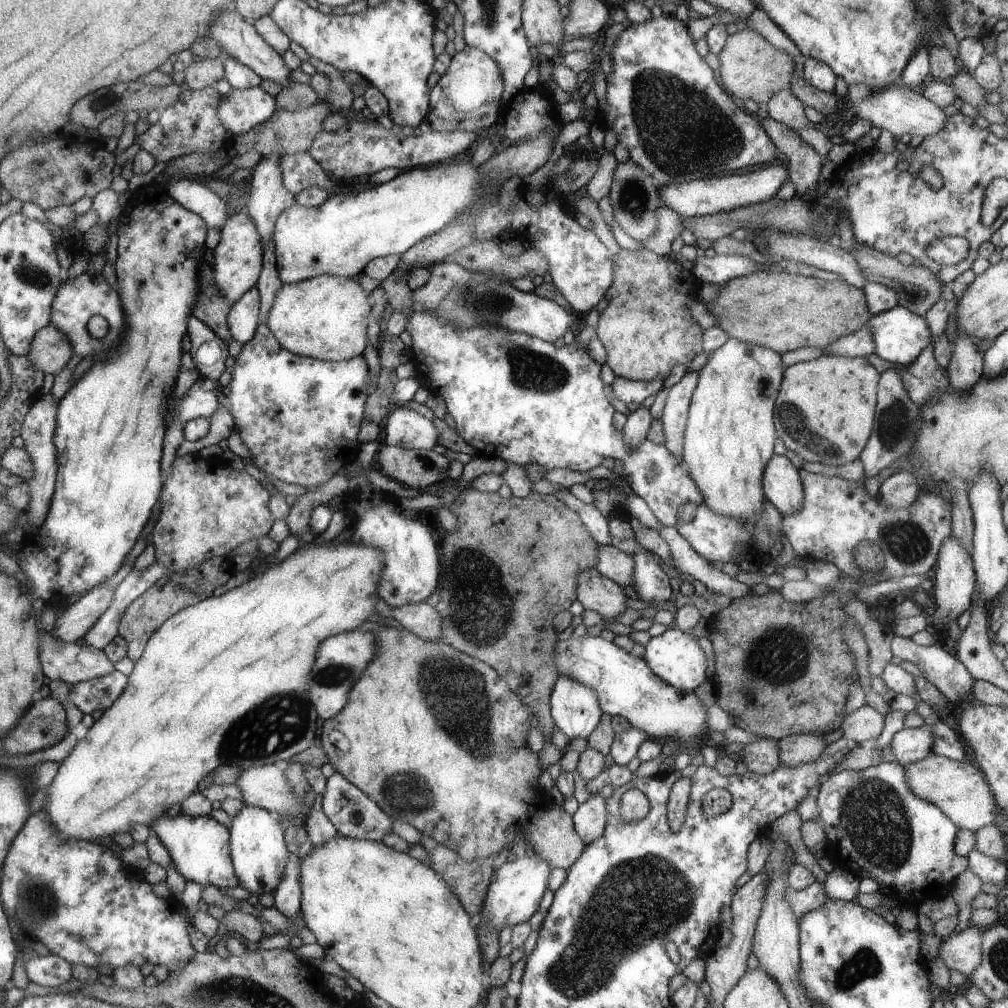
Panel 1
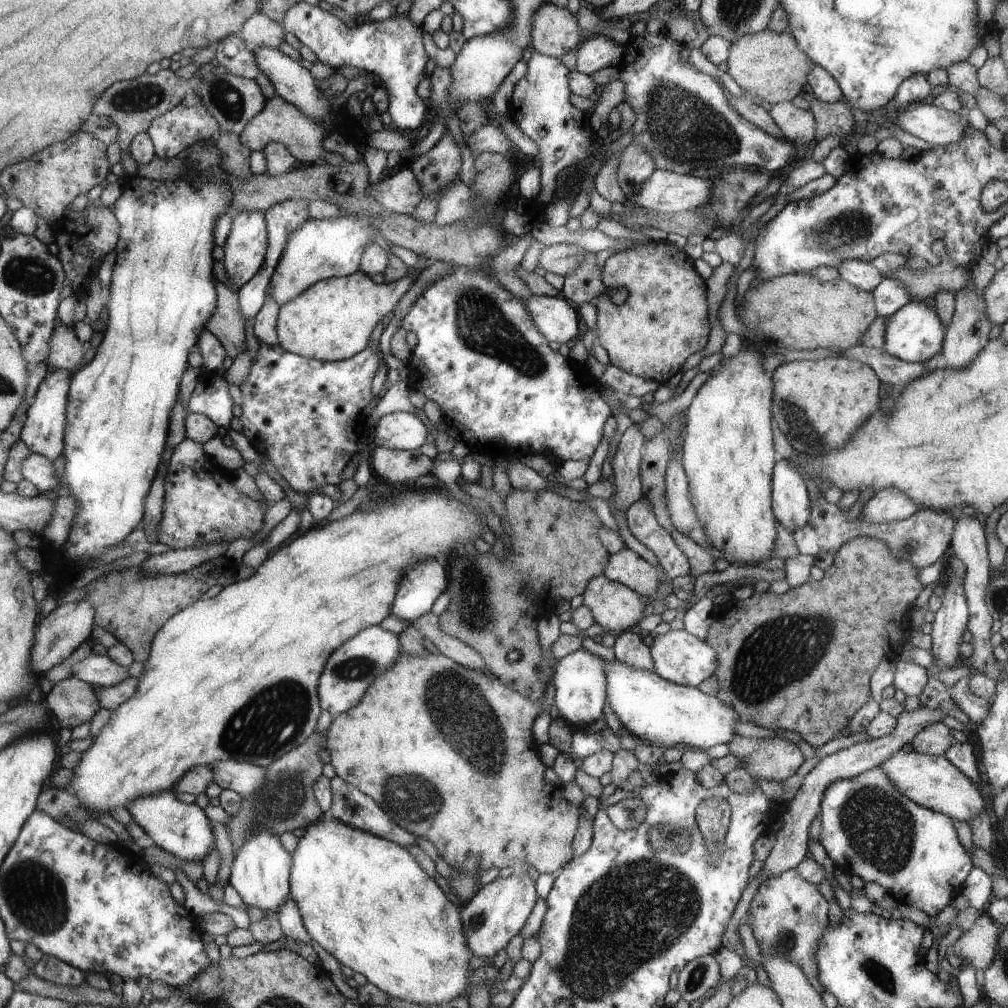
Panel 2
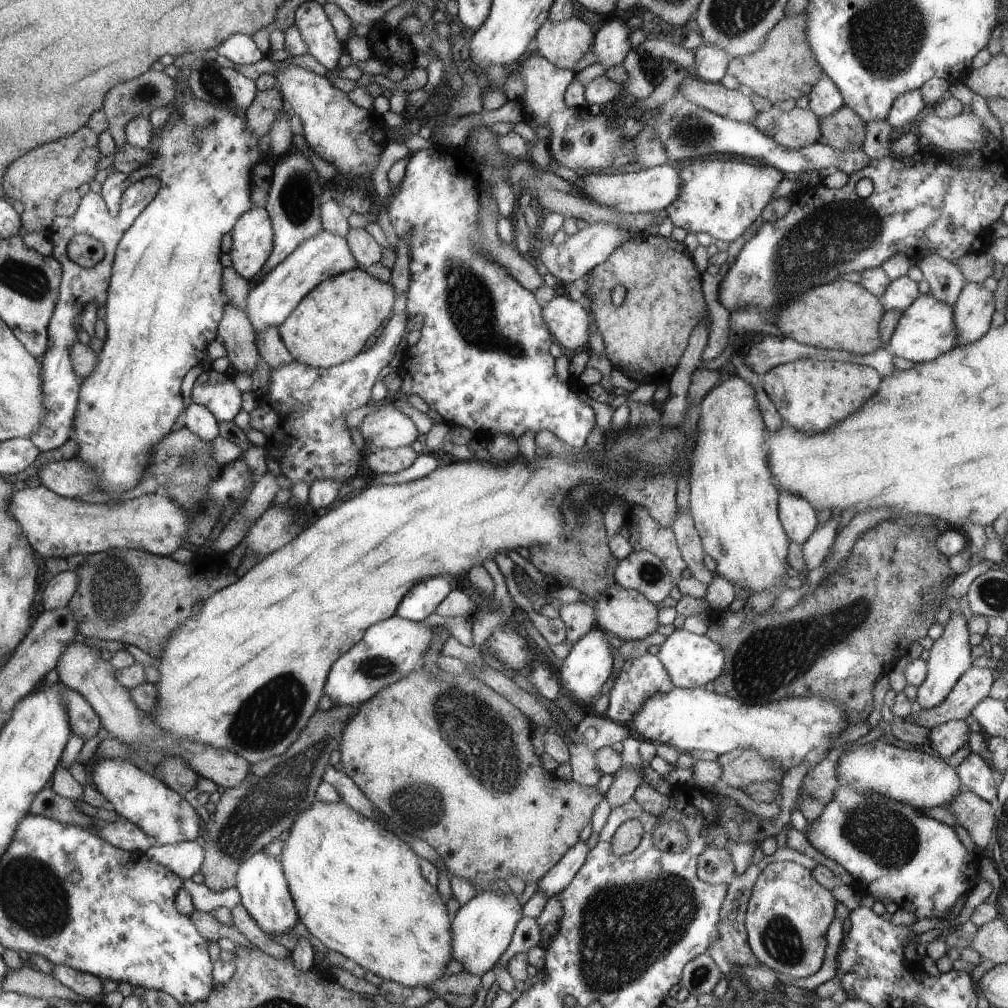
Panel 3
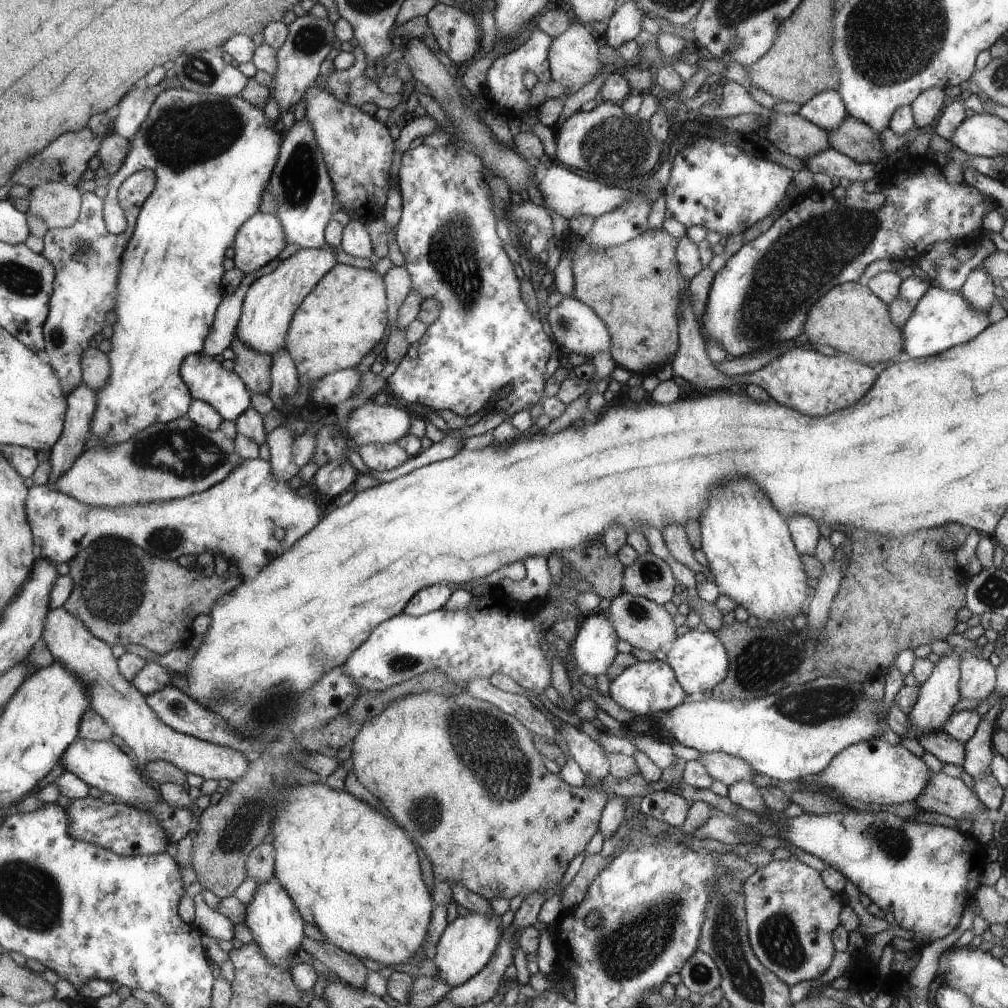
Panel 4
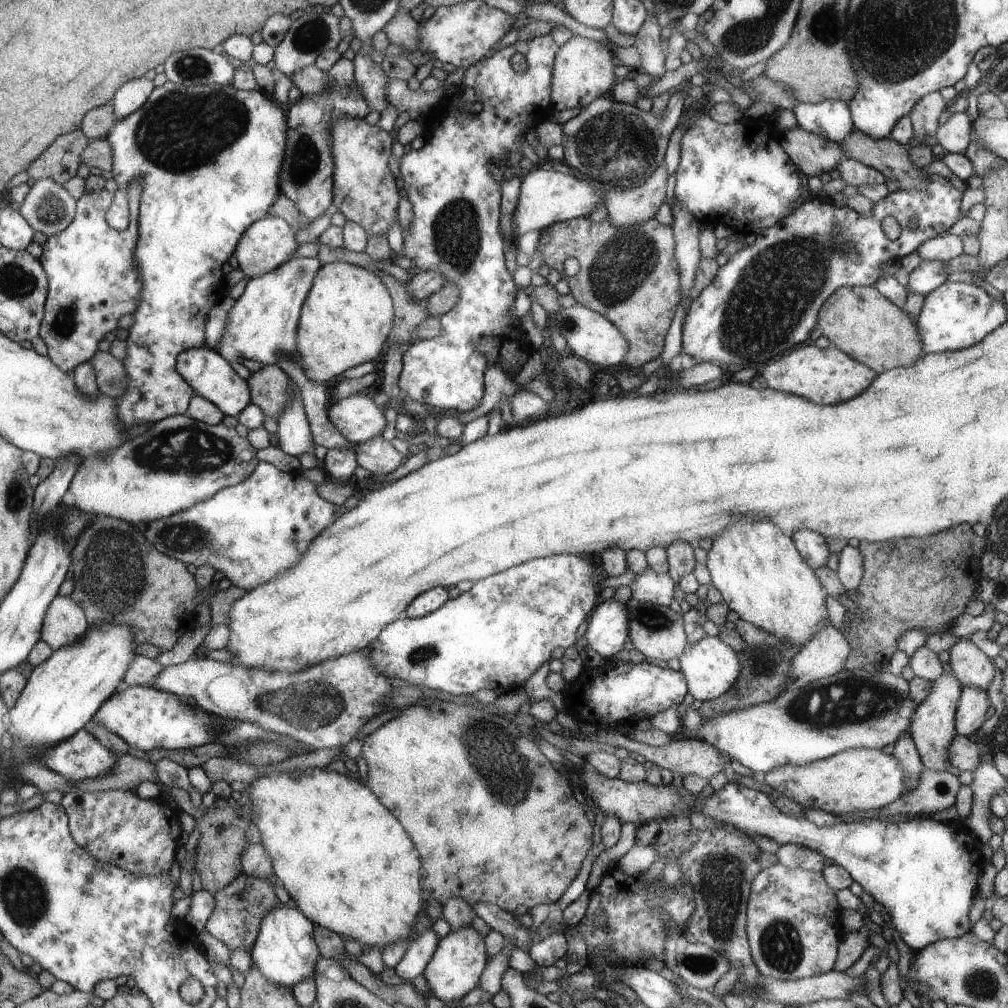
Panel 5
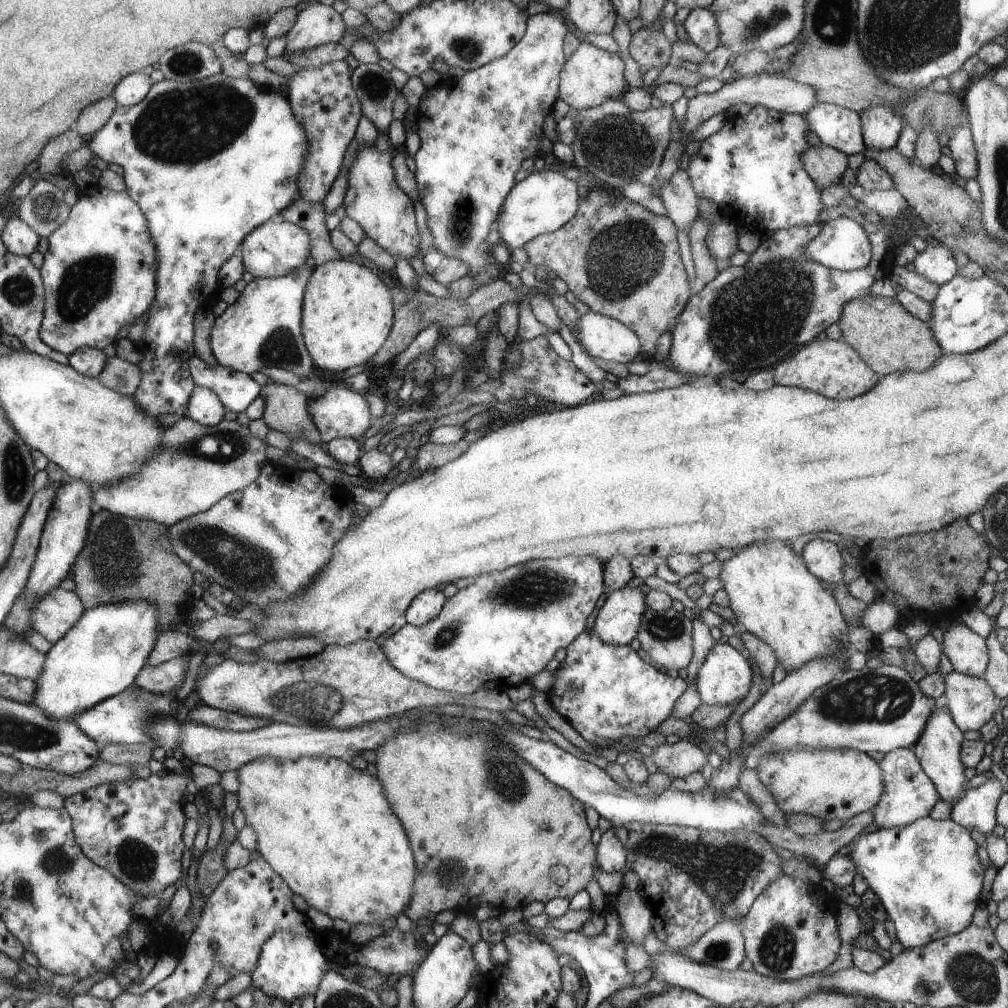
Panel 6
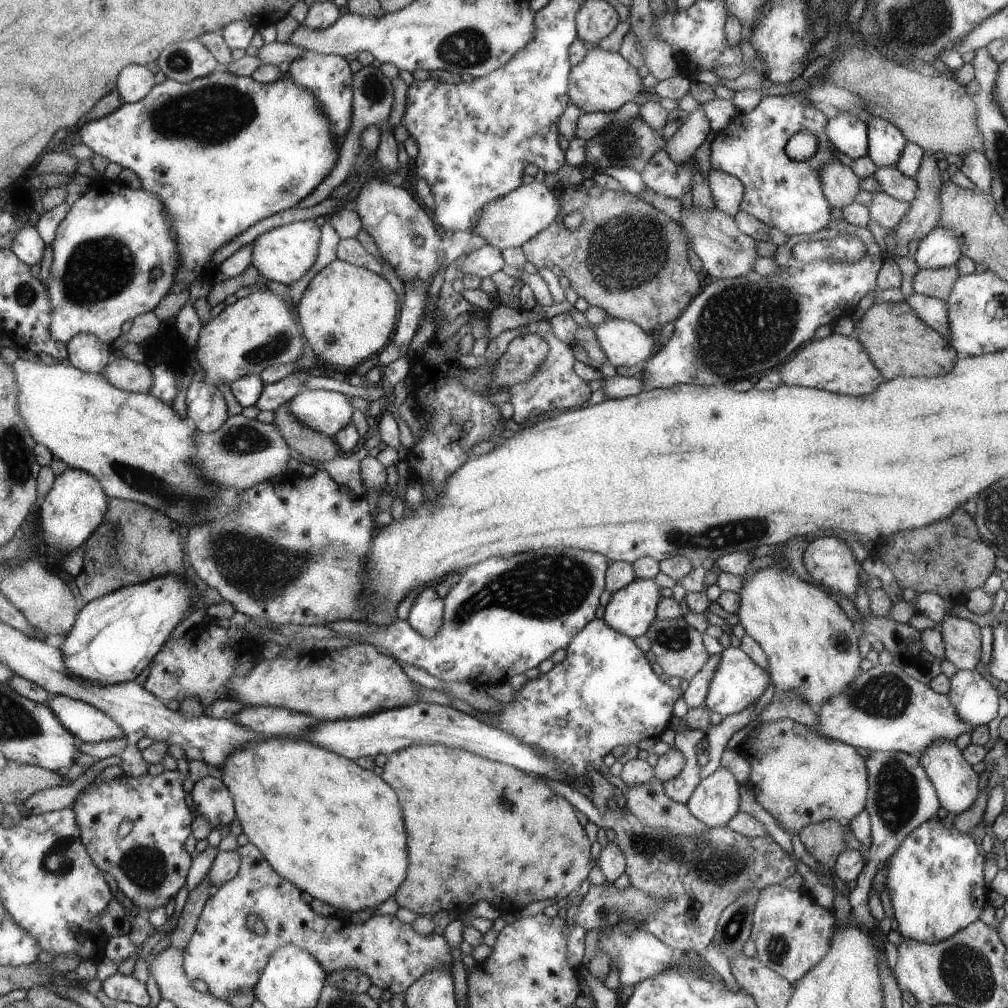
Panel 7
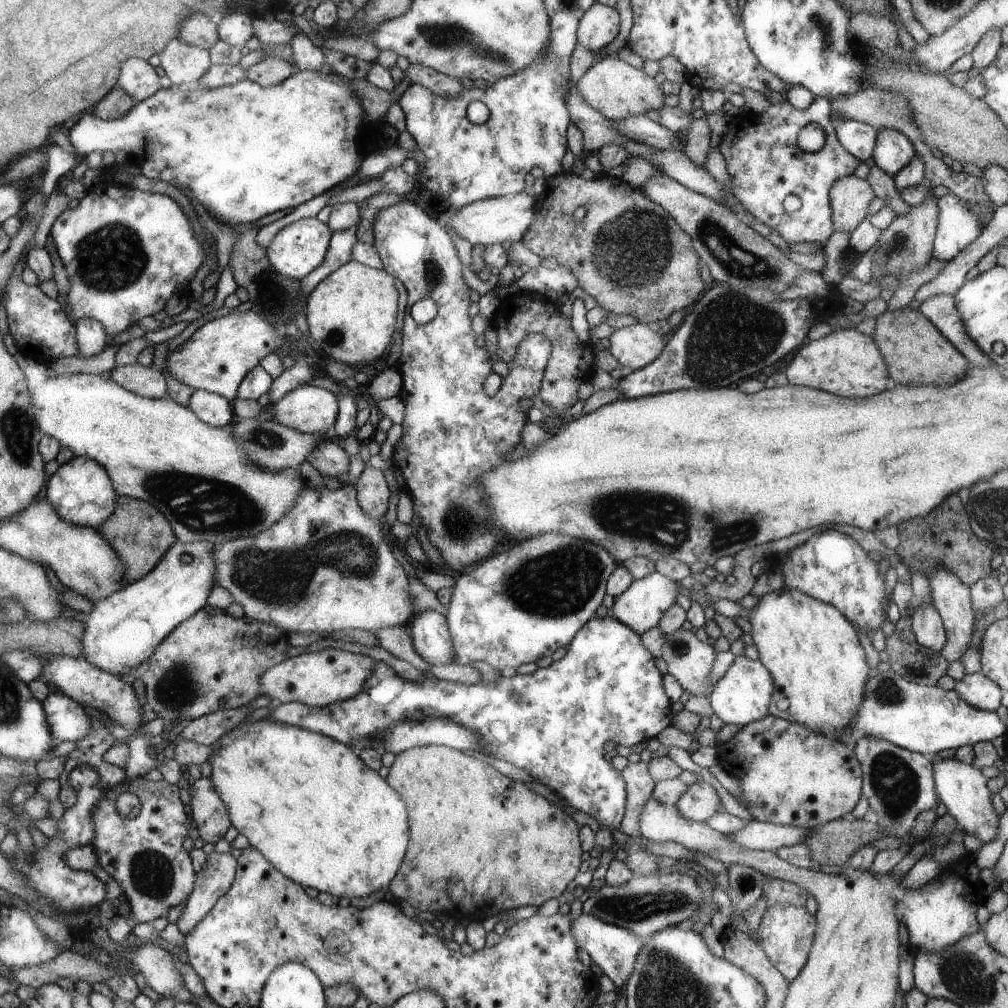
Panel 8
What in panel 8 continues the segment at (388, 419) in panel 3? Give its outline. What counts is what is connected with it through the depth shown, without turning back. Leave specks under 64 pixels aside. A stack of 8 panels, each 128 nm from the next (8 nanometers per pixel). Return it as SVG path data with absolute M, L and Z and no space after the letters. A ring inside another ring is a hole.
M303 385L271 405L276 423L300 433L334 438L339 401L332 392Z

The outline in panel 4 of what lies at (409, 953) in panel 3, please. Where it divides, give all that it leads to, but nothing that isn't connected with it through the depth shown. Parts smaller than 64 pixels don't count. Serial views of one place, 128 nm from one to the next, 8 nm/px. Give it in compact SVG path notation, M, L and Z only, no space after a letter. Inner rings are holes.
M324 780L316 782L316 784L300 784L300 786L290 790L290 796L286 800L282 800L276 819L272 820L272 824L270 824L270 834L272 833L274 835L272 846L274 846L275 879L292 897L293 903L301 911L305 922L315 925L328 943L332 943L342 948L342 950L346 950L346 952L352 952L356 956L360 956L360 958L370 958L370 960L382 964L382 967L388 968L398 966L398 964L412 963L412 958L418 954L418 950L422 952L424 944L428 942L428 926L430 926L432 910L434 910L436 904L431 897L431 891L426 888L426 884L422 879L418 852L416 852L411 838L382 812L353 796L345 788L340 791L336 790L336 788L330 788Z

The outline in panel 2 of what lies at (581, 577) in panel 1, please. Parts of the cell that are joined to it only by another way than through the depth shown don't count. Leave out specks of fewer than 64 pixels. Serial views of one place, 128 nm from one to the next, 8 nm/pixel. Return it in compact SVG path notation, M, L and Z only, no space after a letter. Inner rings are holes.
M603 574L592 578L582 598L583 604L590 608L595 622L615 635L626 630L637 630L646 617L645 598L628 586L608 580Z

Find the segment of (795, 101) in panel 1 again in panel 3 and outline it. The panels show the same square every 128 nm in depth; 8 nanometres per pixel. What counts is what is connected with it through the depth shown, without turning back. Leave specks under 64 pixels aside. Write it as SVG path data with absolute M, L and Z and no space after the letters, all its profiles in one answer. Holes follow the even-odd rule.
M773 106L768 111L758 112L750 124L789 149L820 143L822 136L819 118L809 108L794 107L786 111Z

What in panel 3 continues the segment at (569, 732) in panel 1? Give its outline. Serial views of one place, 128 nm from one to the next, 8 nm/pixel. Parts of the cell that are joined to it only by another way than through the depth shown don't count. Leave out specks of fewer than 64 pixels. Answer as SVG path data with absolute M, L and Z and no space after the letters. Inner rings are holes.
M595 627L578 639L570 649L564 660L564 665L557 672L561 681L561 688L564 688L570 698L584 707L593 707L592 702L602 692L602 686L612 676L613 652L615 649L609 643L610 637L606 636L602 628Z

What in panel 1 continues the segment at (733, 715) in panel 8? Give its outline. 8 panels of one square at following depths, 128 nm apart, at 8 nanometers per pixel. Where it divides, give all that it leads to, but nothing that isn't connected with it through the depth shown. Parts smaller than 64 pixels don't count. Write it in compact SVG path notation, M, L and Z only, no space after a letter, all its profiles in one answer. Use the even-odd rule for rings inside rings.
M676 626L668 627L663 634L652 637L644 648L644 660L648 661L649 667L666 681L666 684L673 685L674 688L684 692L694 692L700 684L708 680L706 677L707 657L692 634L686 634Z

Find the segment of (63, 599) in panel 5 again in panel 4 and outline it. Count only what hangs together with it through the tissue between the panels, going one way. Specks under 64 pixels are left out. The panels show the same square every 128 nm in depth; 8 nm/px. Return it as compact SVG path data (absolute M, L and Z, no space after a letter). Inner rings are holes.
M63 606L49 609L41 641L47 644L55 660L64 662L66 668L70 668L70 672L82 680L82 686L90 694L90 709L98 712L106 724L110 724L114 735L124 740L137 766L144 766L154 760L165 760L186 774L191 772L205 780L219 781L226 778L232 783L248 772L248 758L242 752L176 732L163 723L150 708L145 693L125 679L117 659L112 655L112 646L95 637L78 616Z

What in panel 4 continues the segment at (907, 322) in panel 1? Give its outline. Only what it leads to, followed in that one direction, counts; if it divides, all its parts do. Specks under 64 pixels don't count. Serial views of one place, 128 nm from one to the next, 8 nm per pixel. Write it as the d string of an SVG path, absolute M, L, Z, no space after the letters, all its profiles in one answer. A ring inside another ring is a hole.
M932 286L914 306L912 316L902 327L904 352L910 358L930 358L949 348L966 344L991 325L989 312L974 310L970 300L966 300L960 290L944 290Z

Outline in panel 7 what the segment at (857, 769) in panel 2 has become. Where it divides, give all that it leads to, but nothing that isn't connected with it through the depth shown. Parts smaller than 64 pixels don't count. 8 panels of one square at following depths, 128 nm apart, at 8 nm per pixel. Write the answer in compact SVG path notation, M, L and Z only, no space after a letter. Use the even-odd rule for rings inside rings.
M946 616L940 622L945 659L958 670L975 670L981 655L980 626L960 616Z

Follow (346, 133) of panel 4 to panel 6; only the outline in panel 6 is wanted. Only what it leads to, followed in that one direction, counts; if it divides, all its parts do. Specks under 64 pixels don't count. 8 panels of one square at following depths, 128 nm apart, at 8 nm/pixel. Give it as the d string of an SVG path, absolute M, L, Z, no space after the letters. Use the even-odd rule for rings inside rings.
M364 144L348 168L348 188L341 208L364 229L366 237L387 250L390 256L402 257L414 264L419 256L420 234L412 200L396 184L391 164L393 157L391 147L380 152L375 144Z

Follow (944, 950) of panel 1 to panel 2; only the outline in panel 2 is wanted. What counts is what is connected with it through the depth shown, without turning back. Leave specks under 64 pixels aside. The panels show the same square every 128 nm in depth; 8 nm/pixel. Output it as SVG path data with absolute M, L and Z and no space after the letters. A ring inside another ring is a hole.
M984 912L976 919L976 924L964 931L951 948L955 956L969 961L974 970L986 970L996 956L1000 932L1002 928Z

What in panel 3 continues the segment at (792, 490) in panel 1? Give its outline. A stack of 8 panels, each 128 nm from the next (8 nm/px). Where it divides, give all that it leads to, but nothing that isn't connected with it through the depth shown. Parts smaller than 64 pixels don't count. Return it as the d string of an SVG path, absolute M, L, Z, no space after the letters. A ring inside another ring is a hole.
M781 492L778 496L778 512L785 532L791 541L803 545L818 528L816 509L809 500L798 494Z

